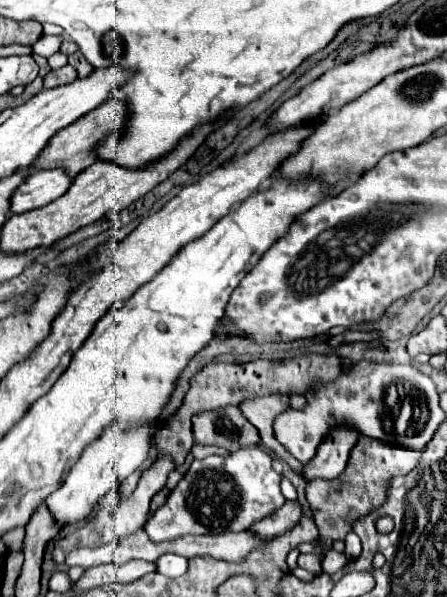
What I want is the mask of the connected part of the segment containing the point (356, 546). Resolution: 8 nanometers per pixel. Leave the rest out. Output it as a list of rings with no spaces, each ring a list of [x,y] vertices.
[[[350,531],[350,535],[346,535],[346,549],[344,549],[344,555],[352,561],[352,559],[358,559],[358,555],[362,553],[362,543],[358,539],[358,535],[354,531]]]

